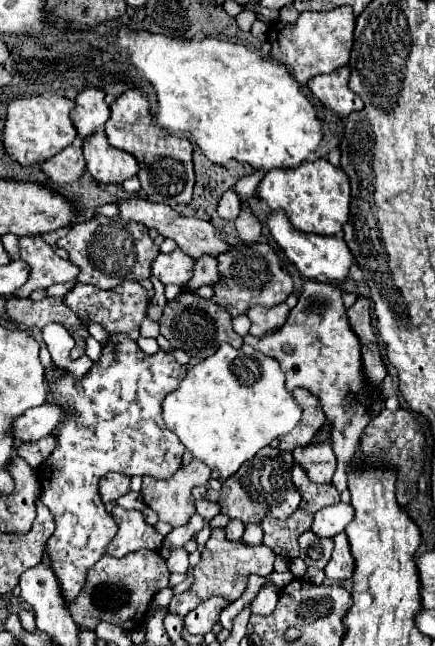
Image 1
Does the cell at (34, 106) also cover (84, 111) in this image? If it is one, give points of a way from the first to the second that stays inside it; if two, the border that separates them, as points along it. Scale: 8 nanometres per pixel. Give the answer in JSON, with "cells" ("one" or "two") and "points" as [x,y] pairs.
{"cells":"two","points":[[74,101],[75,108],[70,112],[70,118],[73,122],[73,125],[75,126],[75,129],[77,130],[77,141]]}

